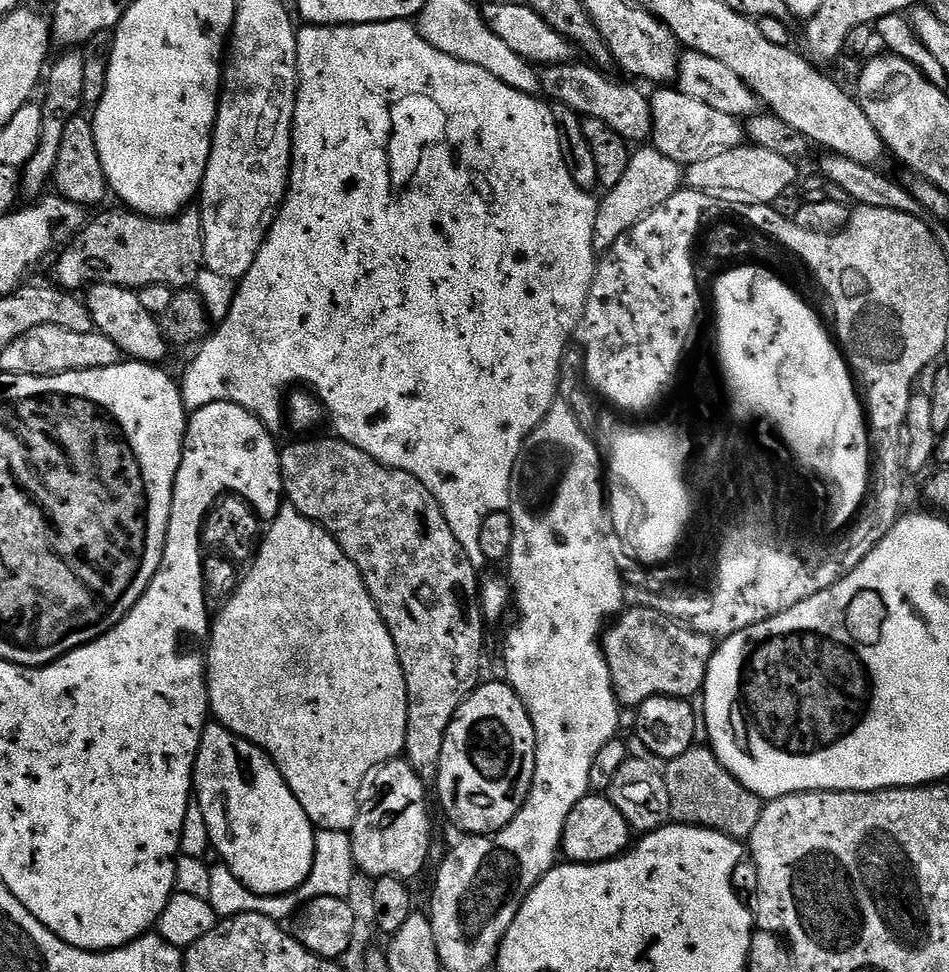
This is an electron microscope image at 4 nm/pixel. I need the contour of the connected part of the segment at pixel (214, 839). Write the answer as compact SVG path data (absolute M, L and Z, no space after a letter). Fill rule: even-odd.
M209 723L198 746L192 783L195 803L202 810L202 818L206 818L211 851L220 855L219 863L228 867L242 886L258 896L276 896L295 892L304 883L314 866L317 829L310 822L306 810L302 810L298 798L294 798L274 762L261 748L235 736L221 724Z

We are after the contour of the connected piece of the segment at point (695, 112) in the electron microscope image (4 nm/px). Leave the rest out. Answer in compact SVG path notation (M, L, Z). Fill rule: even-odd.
M673 94L659 97L658 103L660 124L652 131L651 143L675 164L681 166L702 164L705 160L718 158L718 154L726 154L745 143L745 124L734 122L734 118L726 118L695 98Z

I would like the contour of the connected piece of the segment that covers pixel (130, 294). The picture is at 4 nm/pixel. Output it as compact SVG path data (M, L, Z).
M93 284L86 292L88 313L92 327L114 342L129 361L160 366L168 356L169 341L166 339L161 321L150 315L140 301L139 295L129 288L118 288L109 284Z

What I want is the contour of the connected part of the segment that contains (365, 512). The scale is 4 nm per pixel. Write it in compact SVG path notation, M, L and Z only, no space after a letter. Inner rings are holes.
M331 438L332 440L308 440L305 444L292 444L288 449L283 449L280 466L283 472L283 495L287 503L295 508L297 512L303 514L307 520L312 520L320 524L338 542L338 546L358 566L362 578L366 582L366 590L370 598L376 604L380 616L386 622L390 630L390 638L394 638L394 646L398 650L398 658L402 666L402 674L406 678L406 690L408 691L408 725L406 726L406 746L403 755L406 757L412 769L424 782L432 782L436 779L436 774L440 766L440 755L442 754L442 742L446 738L446 730L454 718L454 714L460 709L460 704L468 695L481 683L480 677L480 655L484 652L484 627L486 621L484 612L480 608L480 585L481 581L476 580L478 570L466 558L458 538L450 530L450 526L444 517L444 511L440 504L432 497L430 490L418 482L409 472L403 472L397 468L387 468L384 464L379 464L370 454L358 450L353 444L347 444L345 440Z

